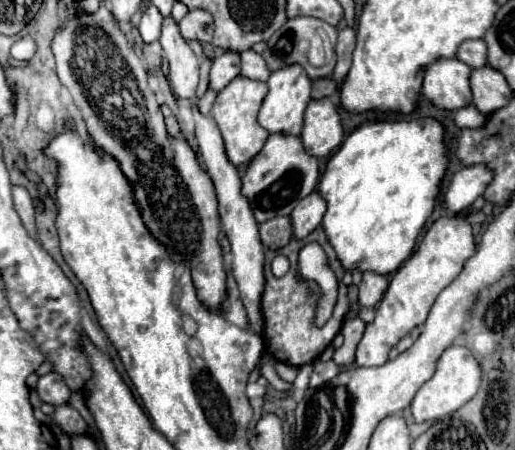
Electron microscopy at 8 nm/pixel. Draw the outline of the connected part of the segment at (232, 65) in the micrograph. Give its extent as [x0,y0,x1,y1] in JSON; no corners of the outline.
[209,51,241,91]

